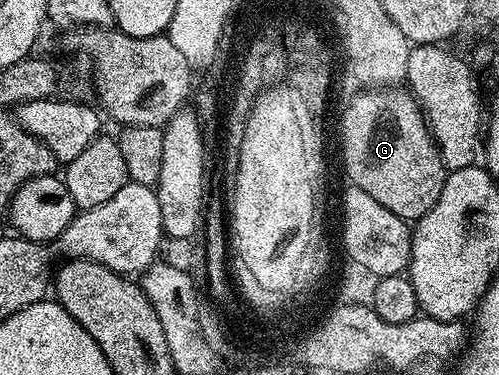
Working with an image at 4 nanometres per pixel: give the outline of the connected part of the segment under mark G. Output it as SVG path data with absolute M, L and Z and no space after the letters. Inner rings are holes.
M402 86L399 92L375 92L374 94L365 95L354 103L350 111L347 111L345 122L346 163L349 163L350 175L354 176L354 179L362 184L364 193L368 193L368 197L373 197L375 201L380 201L380 205L384 205L384 209L392 209L392 213L396 213L396 217L407 221L417 221L420 217L424 217L424 213L428 213L428 209L432 209L436 205L436 197L440 197L440 189L444 189L444 181L448 172L444 161L440 157L438 147L434 143L434 134L430 131L429 123L426 122L422 105L415 97L414 92Z

